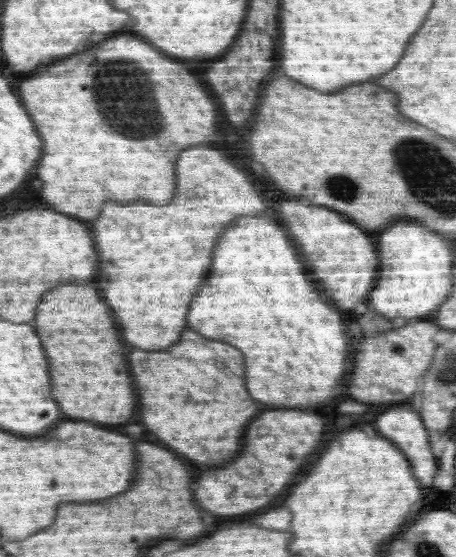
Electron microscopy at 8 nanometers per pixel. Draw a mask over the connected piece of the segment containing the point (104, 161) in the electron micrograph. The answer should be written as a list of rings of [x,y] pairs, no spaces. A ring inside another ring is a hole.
[[[133,35],[111,39],[93,47],[93,51],[85,51],[85,55],[73,55],[73,59],[65,59],[49,71],[27,79],[21,85],[21,97],[27,101],[25,107],[29,107],[33,119],[37,119],[41,135],[45,135],[45,159],[41,159],[37,171],[45,181],[43,199],[56,211],[81,219],[97,219],[107,201],[167,205],[176,186],[173,167],[177,153],[203,143],[215,131],[217,107],[203,85],[181,63],[163,57],[155,47]],[[177,109],[187,111],[187,115],[177,115]]]

